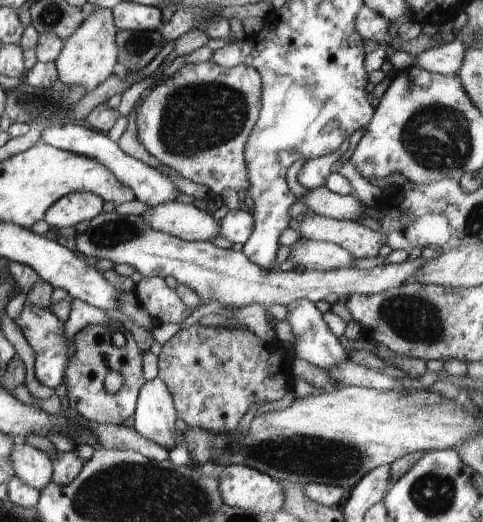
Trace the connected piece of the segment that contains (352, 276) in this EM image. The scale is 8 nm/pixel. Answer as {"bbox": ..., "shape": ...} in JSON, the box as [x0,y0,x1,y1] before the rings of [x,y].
{"bbox":[71,210,428,308],"shape":[[[113,210],[110,213],[99,213],[83,232],[77,234],[75,240],[71,240],[72,249],[87,258],[107,258],[115,264],[129,264],[135,266],[144,277],[161,277],[173,276],[178,284],[183,284],[191,288],[199,296],[200,304],[206,304],[211,300],[217,300],[225,306],[236,306],[241,308],[255,302],[261,302],[265,305],[283,305],[287,306],[290,302],[297,299],[313,301],[324,300],[324,298],[333,292],[341,299],[350,294],[357,293],[360,295],[372,295],[393,287],[399,287],[403,283],[414,280],[417,271],[428,261],[423,257],[415,259],[404,258],[402,263],[385,263],[376,266],[372,270],[356,270],[354,267],[343,267],[342,269],[326,271],[304,272],[292,271],[266,271],[257,264],[252,263],[243,251],[234,249],[222,249],[209,241],[184,241],[176,236],[157,230],[152,227],[149,221],[146,221],[141,215],[122,215]]]}

